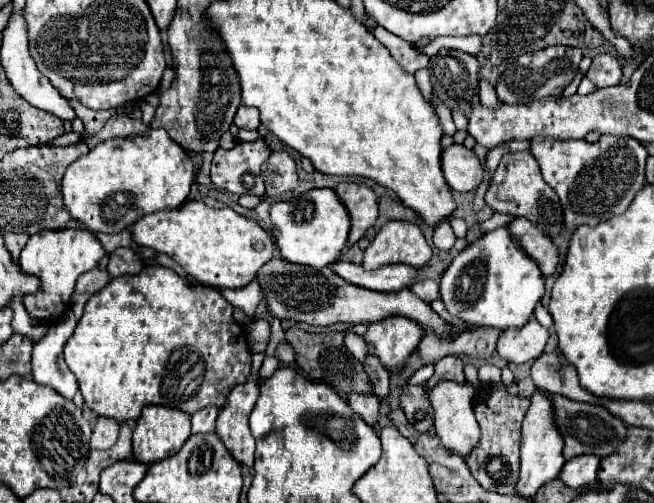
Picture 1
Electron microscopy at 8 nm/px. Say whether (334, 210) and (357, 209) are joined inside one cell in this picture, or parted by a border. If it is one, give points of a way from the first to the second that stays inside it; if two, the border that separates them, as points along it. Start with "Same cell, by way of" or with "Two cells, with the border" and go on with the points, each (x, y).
Two cells, with the border (335, 190), (336, 195), (340, 198), (340, 201), (342, 201), (344, 207), (347, 209), (348, 217), (350, 220), (350, 230), (347, 238), (347, 248)

